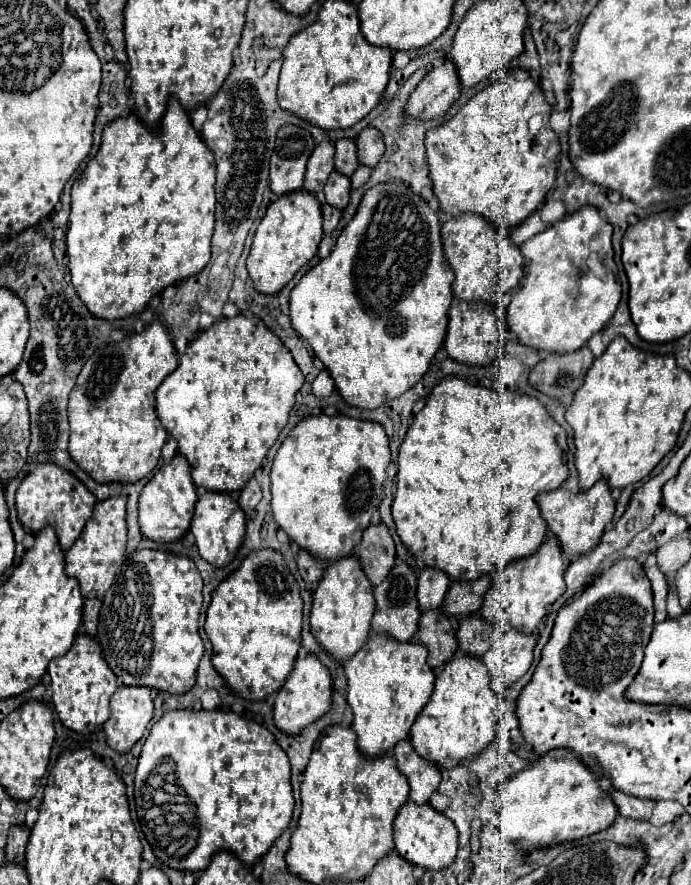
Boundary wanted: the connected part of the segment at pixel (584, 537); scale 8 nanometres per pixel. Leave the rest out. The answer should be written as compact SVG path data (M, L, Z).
M604 480L596 482L588 492L570 494L570 490L558 488L558 490L540 494L538 506L544 522L548 524L550 534L558 538L564 554L592 552L598 546L602 532L606 530L606 524L612 522L612 514L614 514L614 498L610 496L610 488Z

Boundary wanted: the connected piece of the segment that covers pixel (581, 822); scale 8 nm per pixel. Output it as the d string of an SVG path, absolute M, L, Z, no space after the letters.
M550 750L546 756L502 784L500 818L504 830L512 830L512 840L536 850L542 844L560 844L606 830L618 816L608 790L600 786L598 772L590 772L570 750Z

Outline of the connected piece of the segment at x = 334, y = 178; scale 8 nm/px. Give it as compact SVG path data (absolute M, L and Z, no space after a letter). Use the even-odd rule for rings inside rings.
M332 172L324 186L324 196L330 206L344 210L350 202L350 180L338 172Z

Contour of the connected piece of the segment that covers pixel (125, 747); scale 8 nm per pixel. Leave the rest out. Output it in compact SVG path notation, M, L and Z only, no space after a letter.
M120 686L110 700L110 710L110 718L104 722L106 742L118 754L126 754L144 736L152 720L152 692L148 688Z

